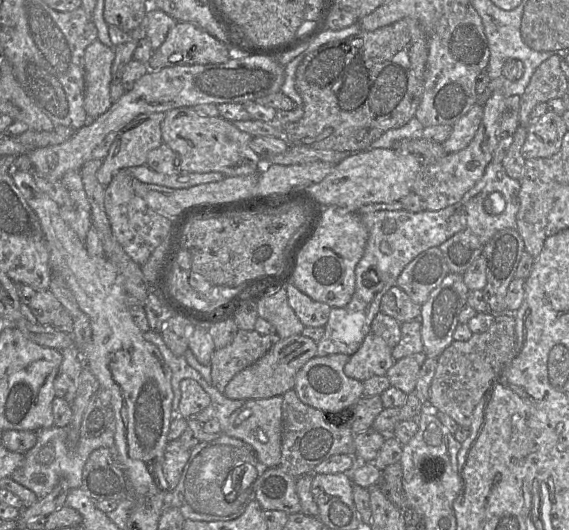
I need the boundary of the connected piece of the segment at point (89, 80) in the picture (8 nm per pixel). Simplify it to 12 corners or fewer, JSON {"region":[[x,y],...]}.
{"region":[[93,41],[84,53],[84,110],[111,107],[113,48]]}

